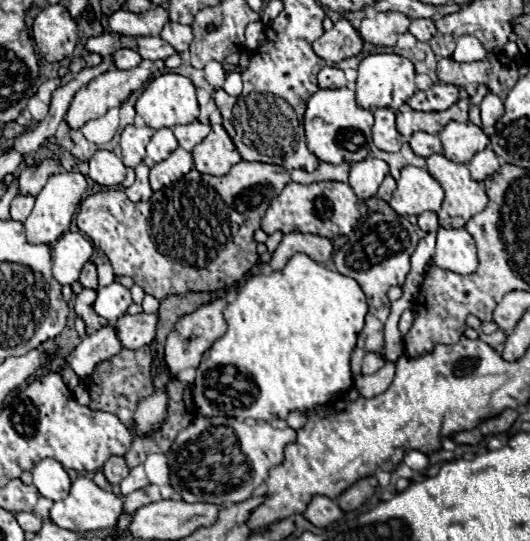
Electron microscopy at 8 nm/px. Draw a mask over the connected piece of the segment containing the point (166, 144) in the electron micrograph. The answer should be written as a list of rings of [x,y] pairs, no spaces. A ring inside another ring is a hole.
[[[158,129],[158,131],[154,131],[154,135],[146,147],[144,163],[148,167],[152,167],[154,163],[164,161],[176,147],[178,147],[178,143],[176,143],[176,137],[172,135],[172,131],[170,129]]]

